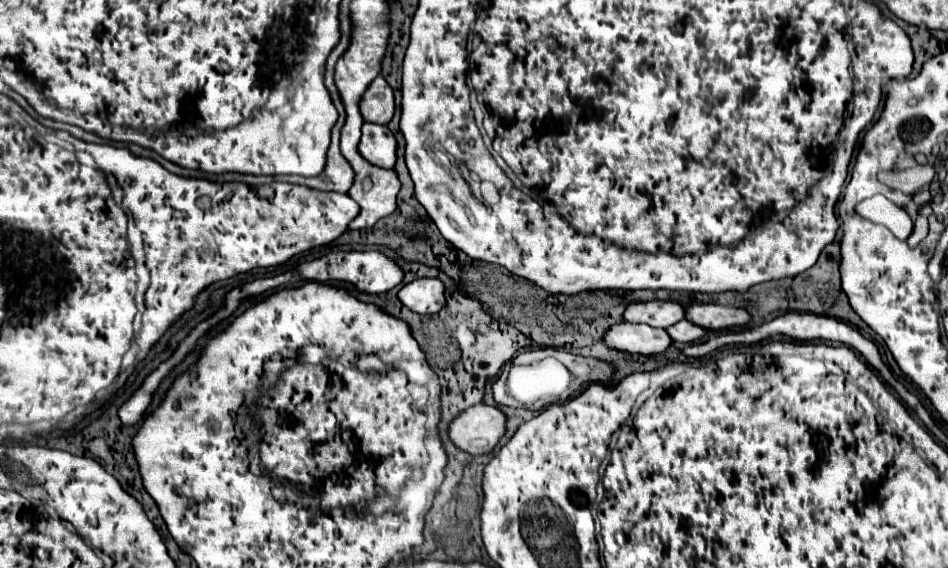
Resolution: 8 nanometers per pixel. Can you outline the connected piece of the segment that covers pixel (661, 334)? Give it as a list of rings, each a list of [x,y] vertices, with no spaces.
[[[619,323],[607,331],[605,343],[609,347],[615,347],[627,353],[655,355],[655,353],[663,353],[673,343],[673,339],[665,329],[655,329],[643,323],[641,325]]]

